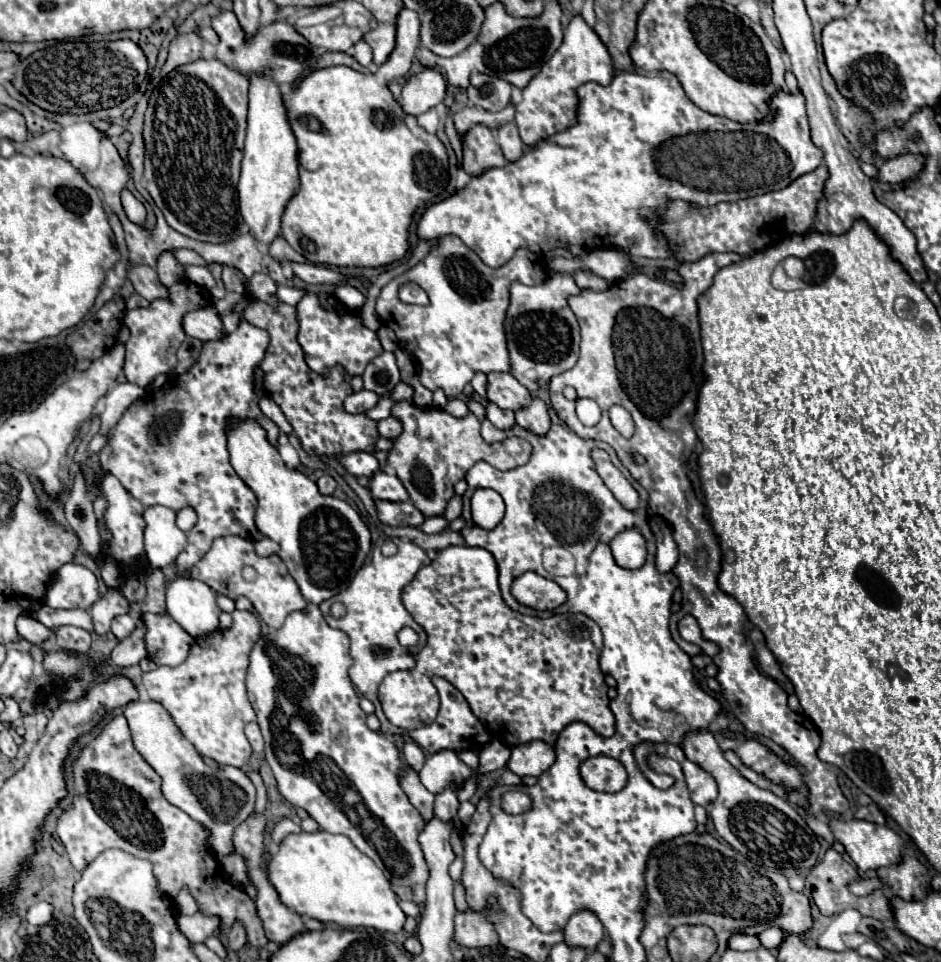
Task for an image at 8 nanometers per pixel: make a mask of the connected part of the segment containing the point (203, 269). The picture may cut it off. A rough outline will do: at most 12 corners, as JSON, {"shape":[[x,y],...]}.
{"shape":[[185,266],[187,278],[207,290],[215,278],[207,266]]}

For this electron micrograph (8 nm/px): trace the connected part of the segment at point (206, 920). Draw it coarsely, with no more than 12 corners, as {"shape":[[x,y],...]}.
{"shape":[[177,916],[179,930],[195,944],[219,936],[219,916]]}

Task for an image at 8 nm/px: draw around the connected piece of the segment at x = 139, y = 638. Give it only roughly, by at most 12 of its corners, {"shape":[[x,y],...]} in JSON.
{"shape":[[143,624],[121,640],[105,658],[117,668],[139,664],[147,650]]}

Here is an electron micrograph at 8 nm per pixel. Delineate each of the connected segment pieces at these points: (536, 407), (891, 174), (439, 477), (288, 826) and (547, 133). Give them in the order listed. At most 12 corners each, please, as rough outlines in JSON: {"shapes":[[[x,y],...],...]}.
{"shapes":[[[533,398],[515,412],[517,424],[537,436],[547,434],[551,420],[543,400]],[[901,154],[879,166],[879,180],[909,180],[923,170],[925,156]],[[397,402],[387,462],[425,518],[475,462],[527,464],[531,444],[487,444],[475,414]],[[281,820],[273,826],[271,838],[275,844],[283,836],[299,832],[299,824],[289,820]],[[581,16],[523,88],[523,144],[577,122],[577,88],[607,86],[615,68]]]}

